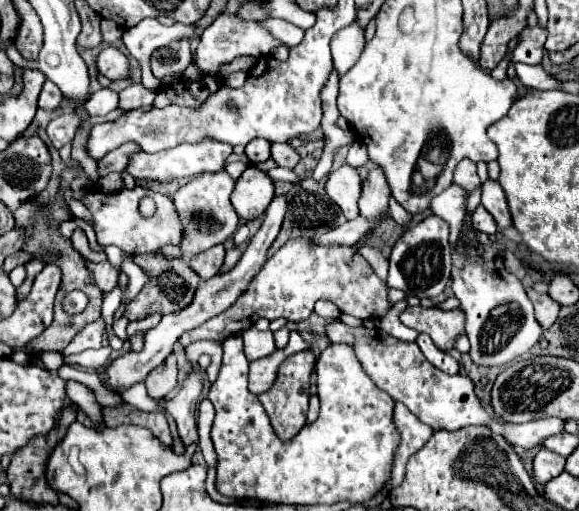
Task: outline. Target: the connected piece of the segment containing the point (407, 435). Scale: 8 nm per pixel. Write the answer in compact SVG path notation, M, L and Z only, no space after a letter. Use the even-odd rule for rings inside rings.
M395 403L395 427L399 431L399 445L393 455L393 465L391 465L391 475L387 477L381 493L391 493L395 487L399 487L405 479L405 467L409 457L419 451L431 437L433 429L423 425L417 417L413 417L411 411L403 403Z

